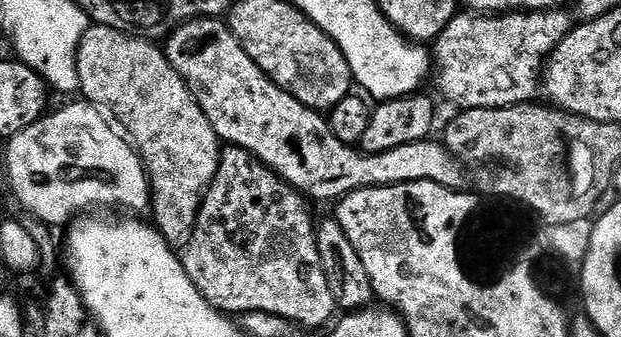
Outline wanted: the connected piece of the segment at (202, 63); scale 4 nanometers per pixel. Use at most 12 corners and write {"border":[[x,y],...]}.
{"border":[[224,20],[165,58],[218,138],[302,195],[430,181],[466,188],[440,140],[363,153],[280,89]]}

